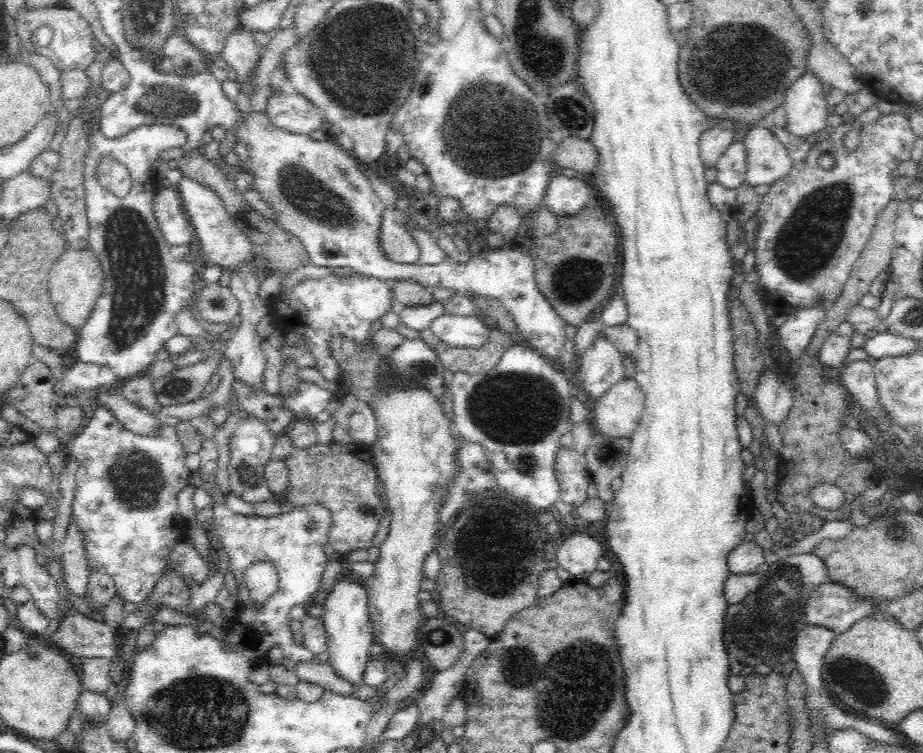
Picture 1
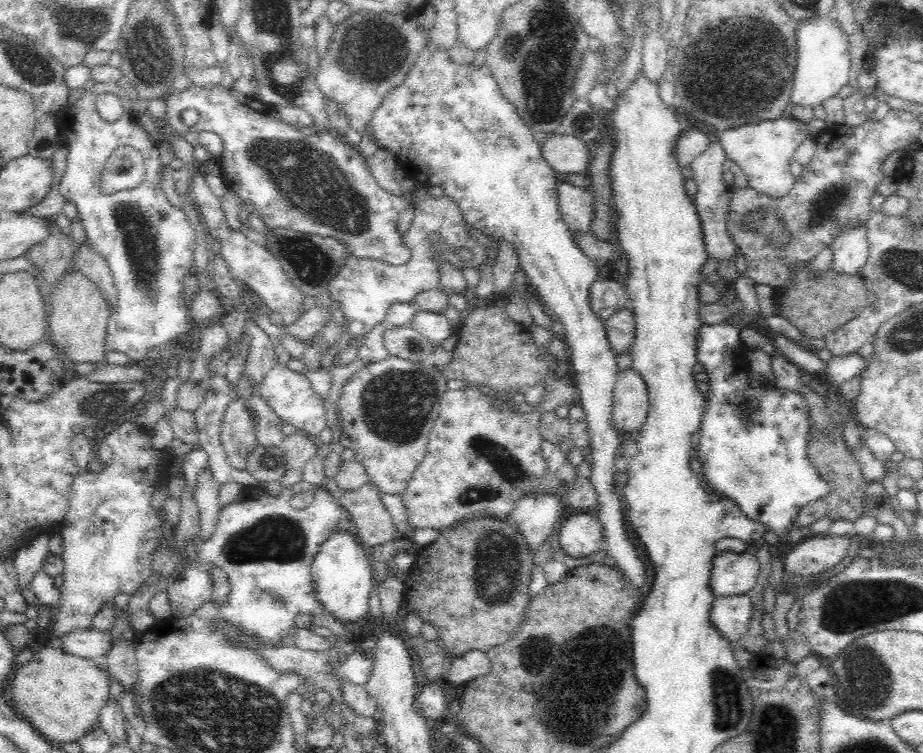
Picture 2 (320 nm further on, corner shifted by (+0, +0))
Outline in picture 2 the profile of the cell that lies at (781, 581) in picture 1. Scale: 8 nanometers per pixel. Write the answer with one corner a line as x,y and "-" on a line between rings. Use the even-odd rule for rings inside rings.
810,535
782,557
784,571
796,576
817,576
827,572
847,556
849,544
854,539
852,535

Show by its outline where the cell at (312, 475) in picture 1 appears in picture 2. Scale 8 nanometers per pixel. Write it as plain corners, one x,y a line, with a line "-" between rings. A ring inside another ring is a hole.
325,478
321,486
341,505
352,520
352,529
360,543
378,546
398,536
392,515
382,503
382,494
376,485
365,483
354,491
343,491
335,478

